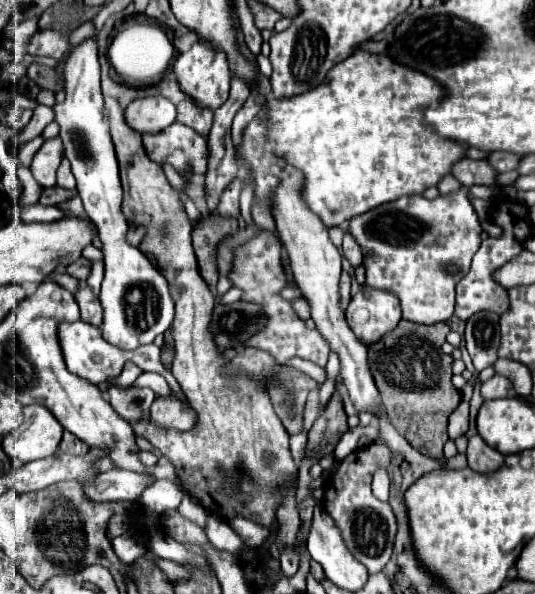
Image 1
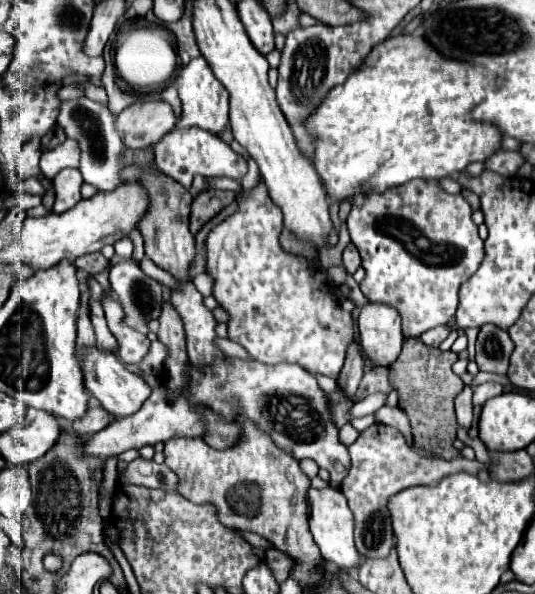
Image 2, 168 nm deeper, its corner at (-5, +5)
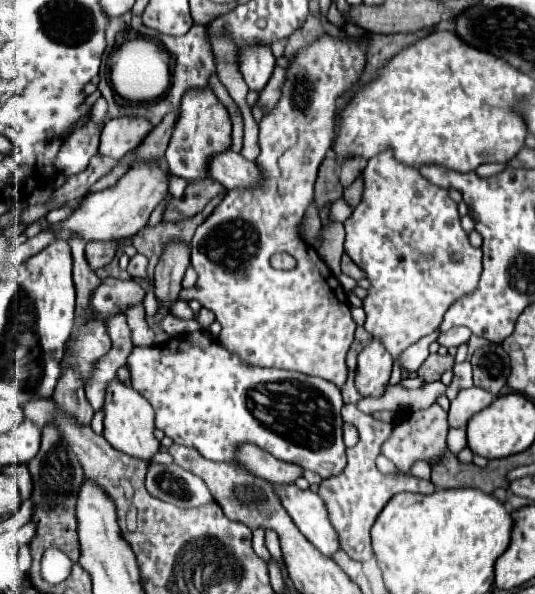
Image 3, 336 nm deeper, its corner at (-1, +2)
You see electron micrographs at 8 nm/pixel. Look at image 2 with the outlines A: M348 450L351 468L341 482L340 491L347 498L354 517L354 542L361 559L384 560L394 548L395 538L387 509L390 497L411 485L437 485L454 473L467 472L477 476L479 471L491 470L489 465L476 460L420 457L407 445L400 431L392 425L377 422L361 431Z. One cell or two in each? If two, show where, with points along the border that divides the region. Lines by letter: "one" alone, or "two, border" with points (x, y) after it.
A: one

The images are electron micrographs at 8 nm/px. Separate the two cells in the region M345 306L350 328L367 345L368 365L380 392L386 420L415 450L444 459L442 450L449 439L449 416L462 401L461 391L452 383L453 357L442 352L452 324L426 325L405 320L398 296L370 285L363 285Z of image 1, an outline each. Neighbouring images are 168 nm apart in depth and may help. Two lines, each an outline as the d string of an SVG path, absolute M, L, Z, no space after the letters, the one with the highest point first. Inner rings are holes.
M363 285L345 306L349 326L364 345L378 341L379 337L396 328L402 319L398 296L370 285Z
M402 318L391 332L367 345L368 365L380 392L386 420L415 450L436 459L444 459L442 450L449 439L449 416L462 401L461 391L452 383L453 357L442 352L442 344L452 328L446 322L426 325Z

